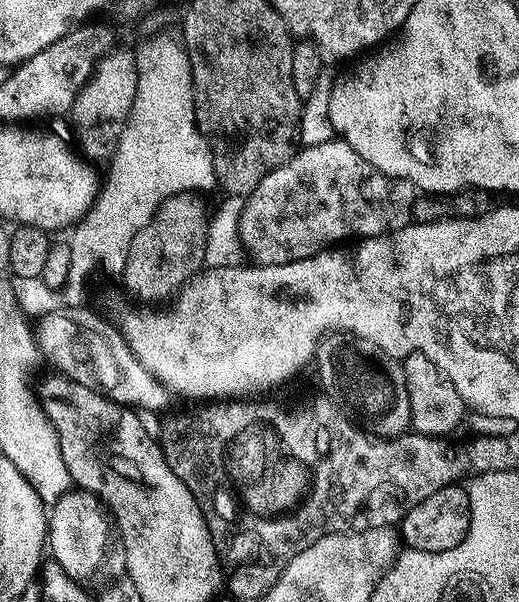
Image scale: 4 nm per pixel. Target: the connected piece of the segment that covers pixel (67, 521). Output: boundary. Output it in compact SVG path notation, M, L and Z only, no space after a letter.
M80 488L70 489L57 502L52 503L47 514L47 550L52 561L57 562L67 576L71 576L76 582L88 583L88 578L93 578L101 570L105 562L105 553L109 550L109 530L111 534L111 518L101 499Z

